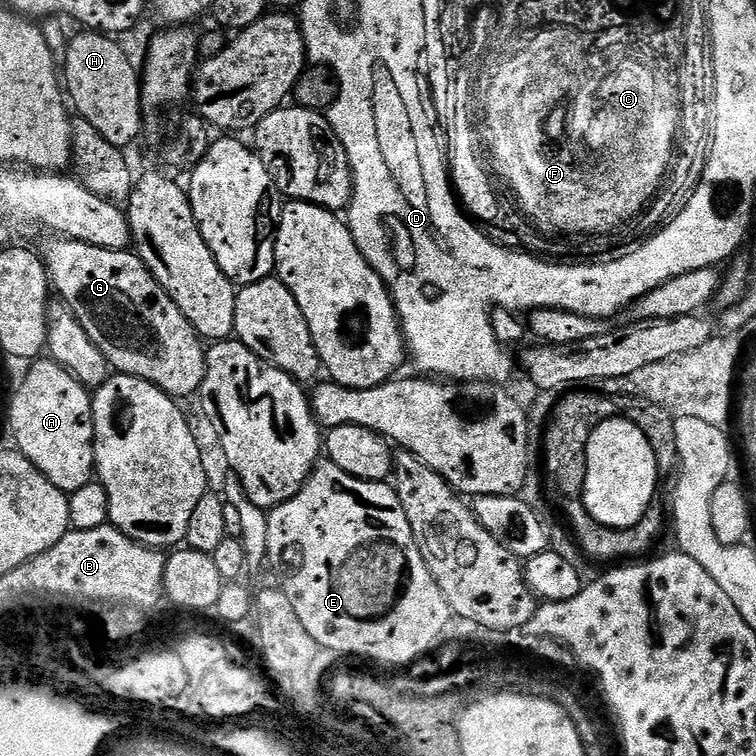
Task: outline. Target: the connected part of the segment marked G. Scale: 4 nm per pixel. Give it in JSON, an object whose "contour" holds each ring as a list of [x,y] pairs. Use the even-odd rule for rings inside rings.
{"contour":[[[54,239],[54,266],[50,270],[50,284],[60,291],[68,304],[80,311],[80,324],[88,331],[87,339],[97,344],[99,355],[108,361],[117,373],[137,376],[158,386],[169,396],[195,397],[206,378],[208,353],[205,341],[196,333],[196,327],[178,310],[170,294],[145,266],[135,251],[106,250],[102,246],[90,246],[81,240]]]}

